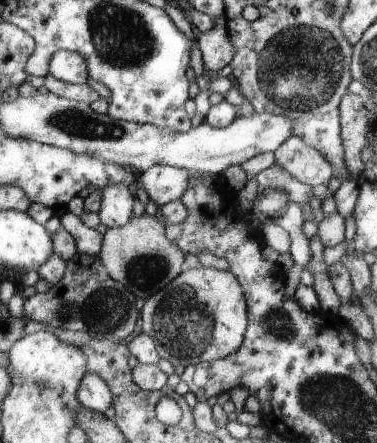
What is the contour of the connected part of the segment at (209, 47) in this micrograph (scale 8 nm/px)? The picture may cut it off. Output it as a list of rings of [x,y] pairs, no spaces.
[[[224,16],[214,19],[214,27],[206,33],[197,34],[195,40],[199,43],[205,71],[225,68],[233,60],[236,50],[232,40],[229,38],[226,18]]]

